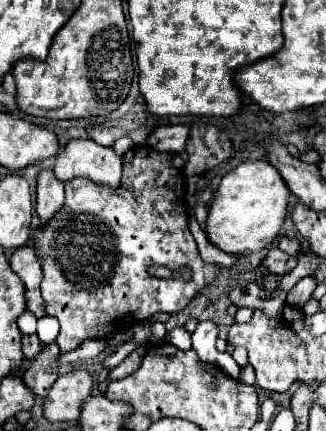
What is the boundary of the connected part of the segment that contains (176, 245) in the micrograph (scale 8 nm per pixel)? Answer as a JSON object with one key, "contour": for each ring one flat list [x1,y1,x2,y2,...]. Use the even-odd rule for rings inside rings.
{"contour":[[134,145,122,155,122,163,122,187,118,189,96,185,84,177,64,183,66,201,62,209,46,225,40,225,32,237,36,257,44,273,44,311,60,321,60,335,56,341,64,353,76,349,86,339,104,339,106,335,118,333,120,325,130,327,132,323,148,319,160,311,182,311,202,287,220,275,220,267,206,265,198,255,196,241,188,229,186,203,180,197,184,195,184,175,172,165,172,155,152,151,146,145],[150,265,168,267,172,277,152,277,148,273],[182,267,192,271,190,279,180,277]]}

